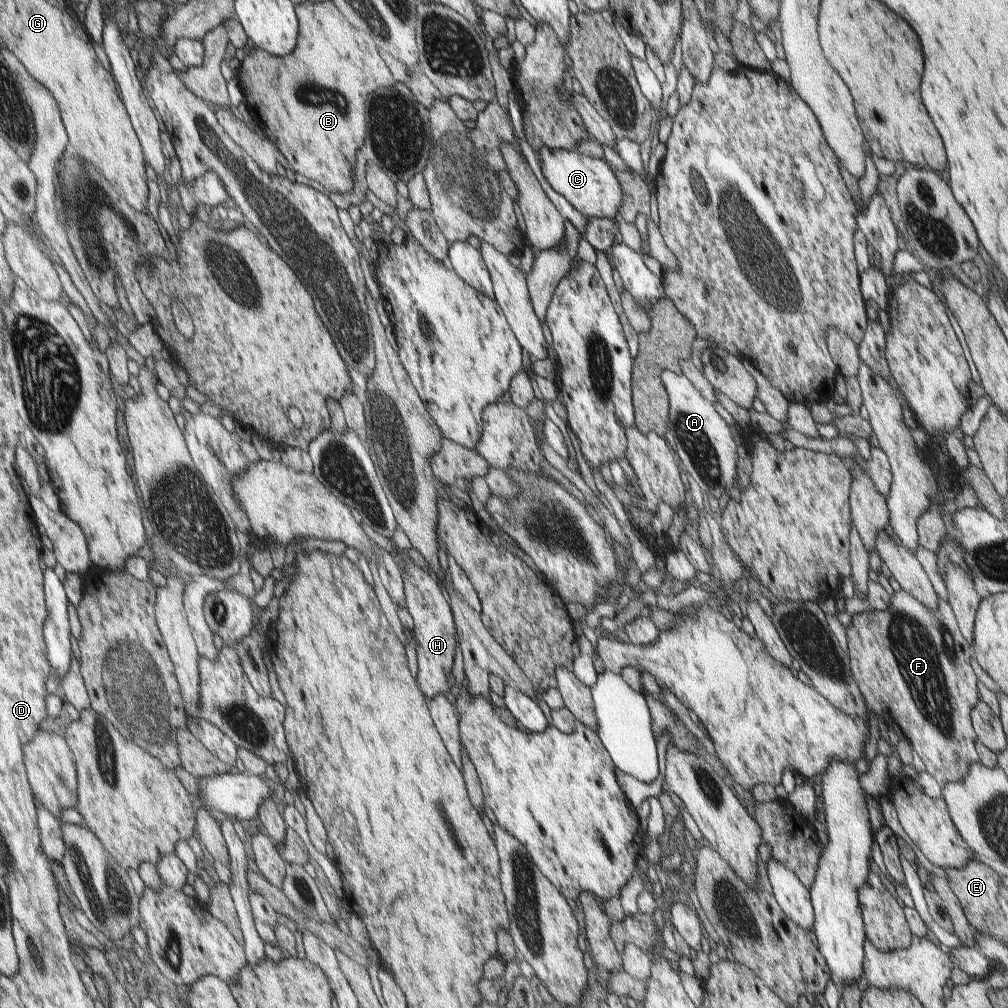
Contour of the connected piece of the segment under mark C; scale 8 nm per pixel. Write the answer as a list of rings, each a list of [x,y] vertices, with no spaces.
[[[539,147],[536,152],[541,174],[545,182],[560,194],[583,216],[583,218],[606,218],[613,220],[623,198],[621,187],[611,168],[601,158],[589,158],[576,150],[547,149]]]

